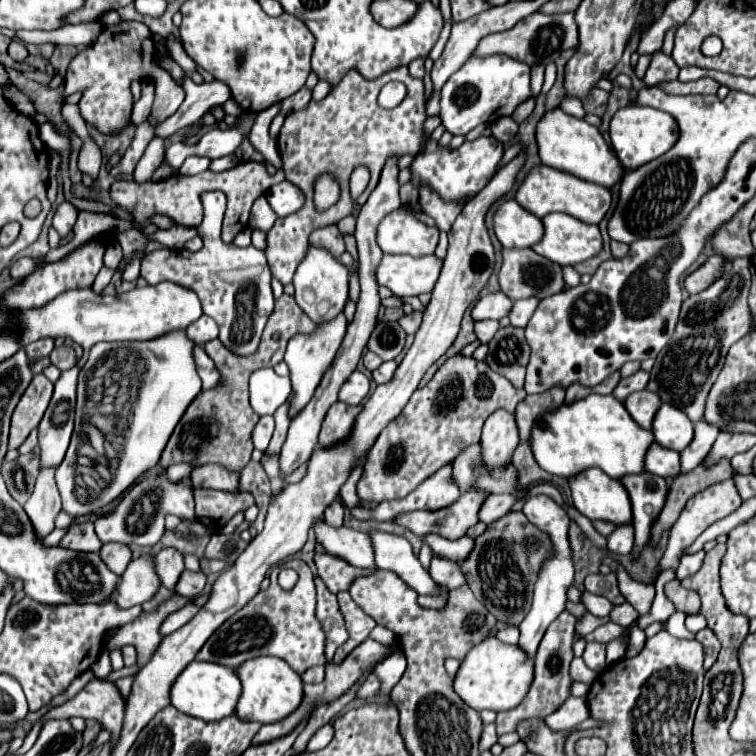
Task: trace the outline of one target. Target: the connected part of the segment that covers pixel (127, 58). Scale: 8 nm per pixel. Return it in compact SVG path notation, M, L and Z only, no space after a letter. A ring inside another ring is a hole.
M120 22L118 26L104 28L92 48L82 50L68 66L66 86L62 94L62 102L74 94L76 90L84 92L80 100L82 118L94 126L98 132L114 136L124 132L130 126L130 110L132 110L132 92L130 82L136 80L152 80L156 86L156 100L152 110L152 124L160 124L168 116L172 116L178 106L184 102L184 90L154 62L154 46L152 32L142 22ZM150 46L150 50L148 50ZM146 48L146 52L144 52Z

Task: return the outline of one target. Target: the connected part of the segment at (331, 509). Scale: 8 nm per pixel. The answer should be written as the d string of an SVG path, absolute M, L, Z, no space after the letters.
M334 500L332 504L328 504L328 508L324 510L324 516L326 516L328 524L332 524L332 526L338 528L342 524L342 518L344 518L344 506L342 506L342 502Z

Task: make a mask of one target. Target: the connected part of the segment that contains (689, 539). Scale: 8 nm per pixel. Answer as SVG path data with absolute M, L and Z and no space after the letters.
M724 480L724 482L720 482L720 484L712 486L712 488L706 488L704 492L698 492L694 498L690 498L688 504L686 504L686 508L682 510L680 518L676 520L676 524L670 528L668 548L666 548L666 552L664 552L664 558L660 560L662 570L666 570L666 568L676 568L678 562L680 562L682 550L684 550L686 546L690 546L710 524L714 524L716 520L732 514L740 504L742 504L742 498L740 498L740 494L738 494L736 488L734 488L734 480Z

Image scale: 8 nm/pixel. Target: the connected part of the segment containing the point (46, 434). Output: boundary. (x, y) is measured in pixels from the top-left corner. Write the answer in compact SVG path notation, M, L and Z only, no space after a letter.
M78 368L62 372L60 380L54 384L54 396L44 412L38 426L38 446L40 446L40 468L58 468L72 436L72 420L76 406L76 378Z

